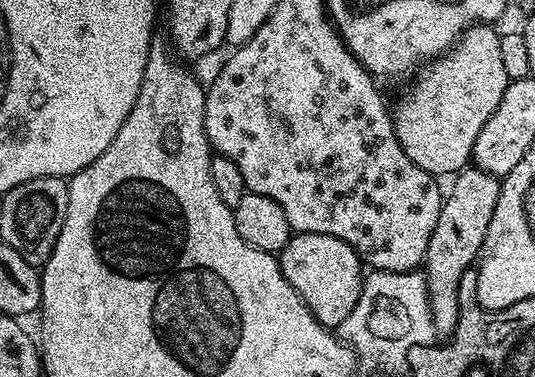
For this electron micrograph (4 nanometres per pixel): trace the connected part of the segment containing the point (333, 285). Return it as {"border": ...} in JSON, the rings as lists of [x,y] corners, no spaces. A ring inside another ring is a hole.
{"border":[[[295,233],[285,245],[285,249],[278,252],[277,258],[281,273],[305,301],[313,317],[317,317],[319,324],[328,329],[342,328],[345,317],[353,313],[353,305],[357,305],[359,295],[363,291],[365,264],[359,254],[348,243],[337,237],[329,237],[321,233]]]}

